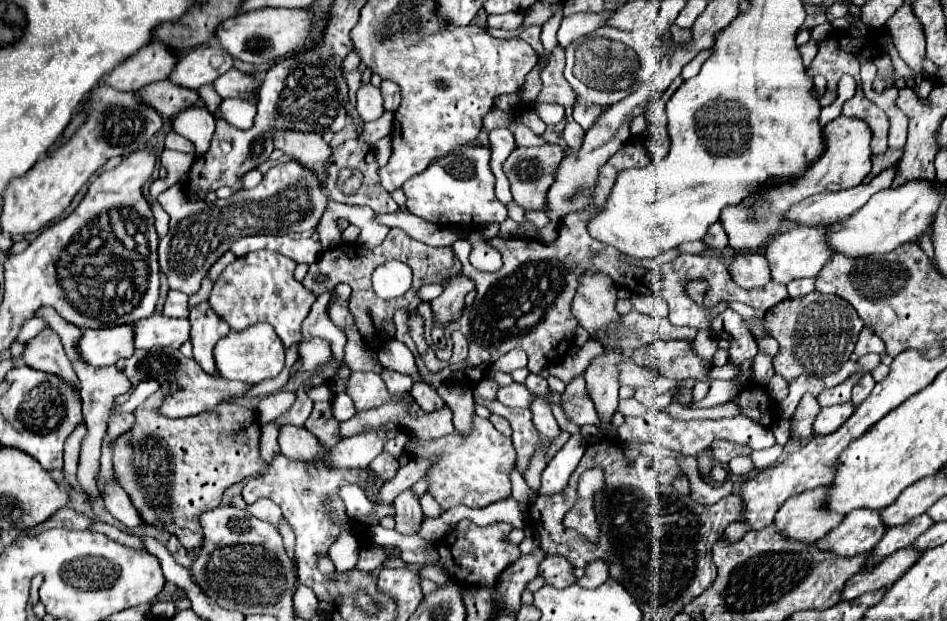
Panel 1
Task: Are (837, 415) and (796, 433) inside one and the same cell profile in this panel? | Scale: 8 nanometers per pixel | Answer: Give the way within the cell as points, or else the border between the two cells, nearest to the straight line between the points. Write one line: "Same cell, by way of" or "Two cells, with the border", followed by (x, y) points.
Two cells, with the border (812, 431), (812, 426), (815, 422), (815, 417), (817, 417), (817, 415), (821, 412), (821, 408)

